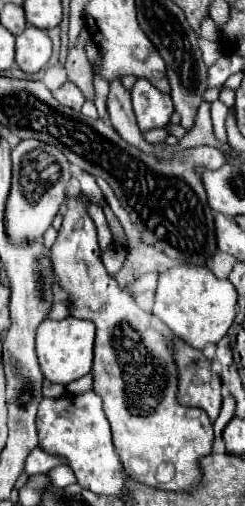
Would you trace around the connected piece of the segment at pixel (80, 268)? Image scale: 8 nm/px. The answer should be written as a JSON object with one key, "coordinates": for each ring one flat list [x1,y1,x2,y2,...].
{"coordinates":[[75,198,67,200,67,214,59,228,59,236,51,246,51,262,57,284,67,292,71,316,93,320,97,326,99,342,95,342,93,390,103,398,103,410,111,424,115,452,119,454,125,472,141,484,160,490,195,488,199,484,199,458,212,453,213,423,204,410,177,404,177,370,169,348,171,336,151,324,153,316,141,310,99,262,97,230,85,214,85,206,87,202,75,202]]}

